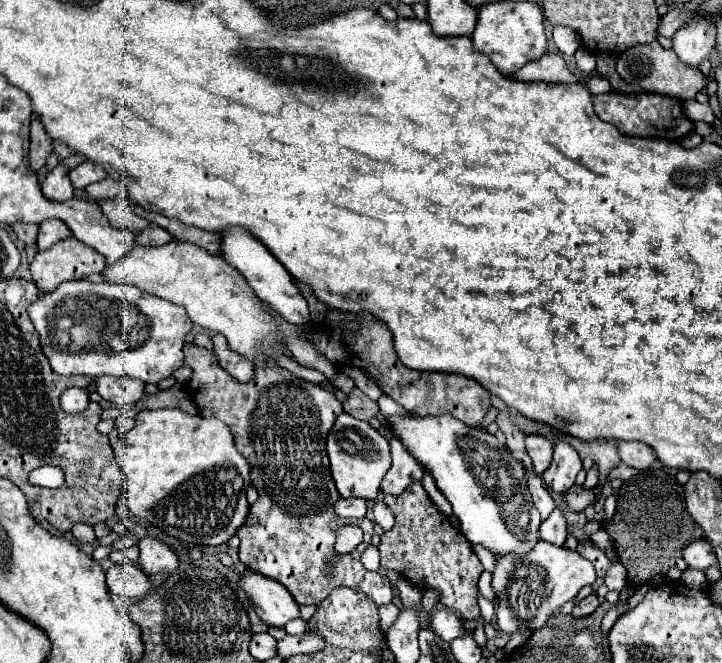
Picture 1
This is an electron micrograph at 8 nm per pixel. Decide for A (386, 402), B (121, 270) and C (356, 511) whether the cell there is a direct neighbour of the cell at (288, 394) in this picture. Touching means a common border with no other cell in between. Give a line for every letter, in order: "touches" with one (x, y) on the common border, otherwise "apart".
A: apart
B: touches (263, 360)
C: touches (340, 517)

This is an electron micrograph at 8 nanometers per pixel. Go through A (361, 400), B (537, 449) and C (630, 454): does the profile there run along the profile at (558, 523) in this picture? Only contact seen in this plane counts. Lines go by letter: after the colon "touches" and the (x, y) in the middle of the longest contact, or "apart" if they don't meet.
A: apart
B: apart
C: apart

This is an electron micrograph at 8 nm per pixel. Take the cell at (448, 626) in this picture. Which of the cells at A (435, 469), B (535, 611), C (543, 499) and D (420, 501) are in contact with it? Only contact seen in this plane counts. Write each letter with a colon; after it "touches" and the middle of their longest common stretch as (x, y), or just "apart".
A: apart
B: apart
C: apart
D: touches (455, 613)

